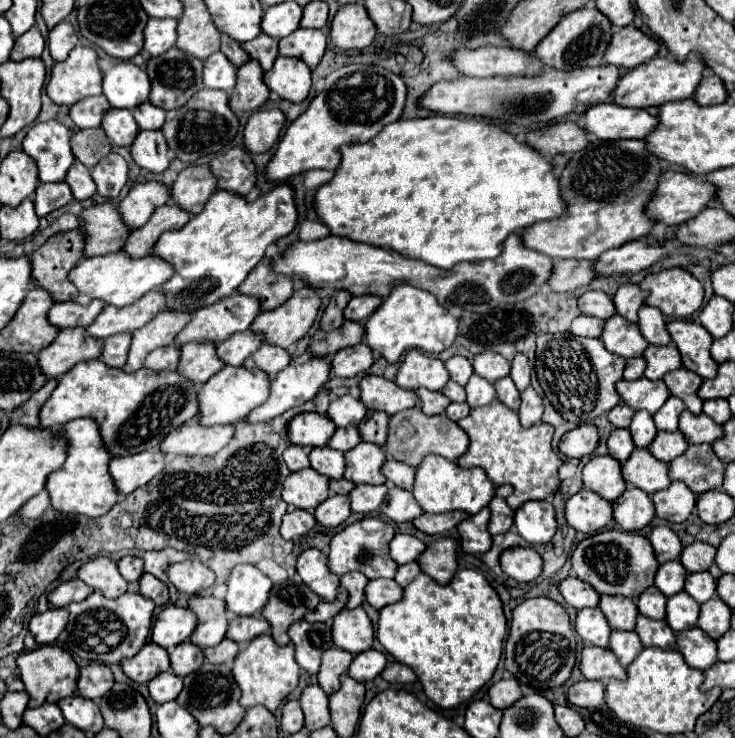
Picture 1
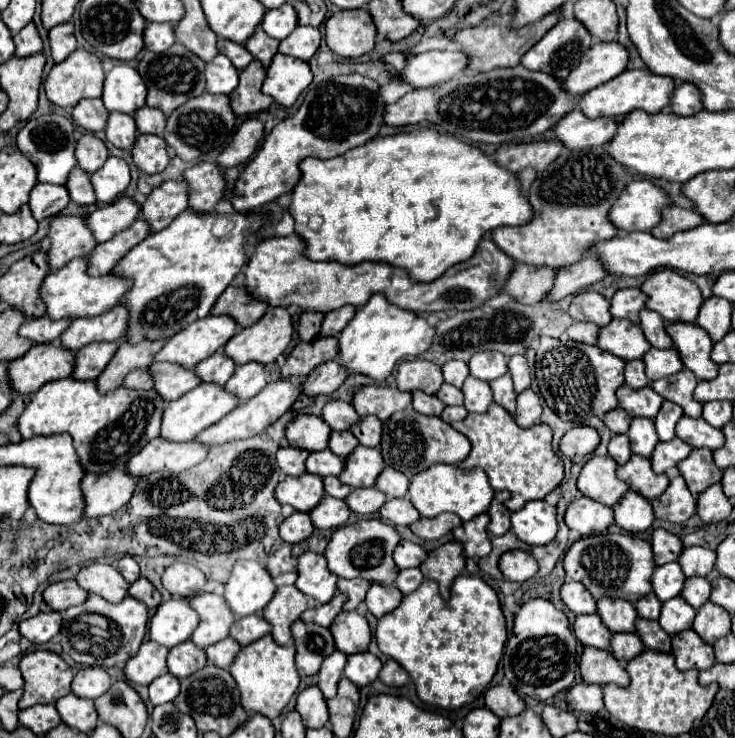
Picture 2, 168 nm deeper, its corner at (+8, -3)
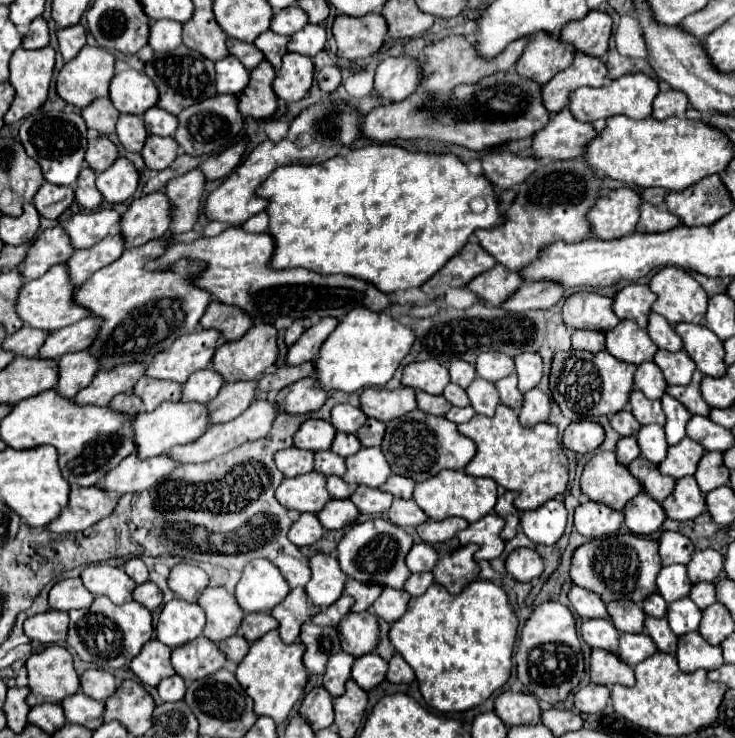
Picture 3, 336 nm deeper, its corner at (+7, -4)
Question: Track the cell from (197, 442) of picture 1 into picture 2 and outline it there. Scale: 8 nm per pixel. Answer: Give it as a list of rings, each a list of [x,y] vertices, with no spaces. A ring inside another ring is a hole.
[[[156,437],[128,461],[128,471],[140,477],[160,469],[170,469],[180,473],[204,461],[206,455],[208,455],[208,445],[200,445],[198,441],[172,443],[164,441],[164,437]]]

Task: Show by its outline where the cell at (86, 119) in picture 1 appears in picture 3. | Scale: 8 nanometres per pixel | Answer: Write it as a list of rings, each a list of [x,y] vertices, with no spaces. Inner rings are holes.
[[[97,98],[87,108],[81,110],[81,116],[85,118],[89,128],[99,130],[101,134],[113,134],[119,112],[109,98]]]

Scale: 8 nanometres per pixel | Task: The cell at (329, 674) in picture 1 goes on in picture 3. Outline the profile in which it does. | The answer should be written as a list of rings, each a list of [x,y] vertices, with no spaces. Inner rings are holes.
[[[345,652],[333,654],[333,658],[329,658],[329,664],[327,664],[327,670],[323,676],[323,686],[333,698],[345,694],[345,682],[351,674],[353,662],[355,662],[355,658]]]

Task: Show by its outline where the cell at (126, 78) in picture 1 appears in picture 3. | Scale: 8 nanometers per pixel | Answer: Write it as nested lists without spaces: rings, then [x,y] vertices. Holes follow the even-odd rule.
[[[125,70],[111,80],[111,102],[123,114],[145,114],[157,106],[159,92],[153,80],[137,70]]]

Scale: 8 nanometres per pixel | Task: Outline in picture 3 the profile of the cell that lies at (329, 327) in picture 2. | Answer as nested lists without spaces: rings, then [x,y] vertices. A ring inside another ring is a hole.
[[[327,316],[327,318],[321,318],[309,330],[305,330],[303,336],[287,350],[285,364],[297,366],[297,364],[303,364],[303,362],[311,362],[317,356],[321,342],[325,342],[325,338],[333,332],[333,326],[337,326],[337,320]]]

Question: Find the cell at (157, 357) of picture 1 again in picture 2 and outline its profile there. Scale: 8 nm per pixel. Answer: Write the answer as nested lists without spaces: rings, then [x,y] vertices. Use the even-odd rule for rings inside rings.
[[[134,369],[124,379],[124,387],[130,387],[130,389],[152,389],[152,373],[148,373],[148,369]]]

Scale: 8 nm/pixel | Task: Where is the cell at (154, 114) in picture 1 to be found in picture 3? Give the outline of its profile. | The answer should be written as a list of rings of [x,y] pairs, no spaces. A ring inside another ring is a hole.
[[[155,106],[151,110],[145,112],[143,116],[145,126],[149,130],[149,134],[157,134],[157,136],[173,136],[177,130],[177,116],[173,116],[171,112]]]

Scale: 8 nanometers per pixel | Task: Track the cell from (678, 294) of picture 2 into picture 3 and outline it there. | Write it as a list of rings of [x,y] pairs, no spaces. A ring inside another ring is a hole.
[[[667,266],[651,278],[649,288],[657,294],[653,312],[661,314],[671,326],[679,322],[703,324],[709,296],[691,274]]]

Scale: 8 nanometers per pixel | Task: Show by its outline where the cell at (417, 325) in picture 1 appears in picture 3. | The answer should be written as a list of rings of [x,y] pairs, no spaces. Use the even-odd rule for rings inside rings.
[[[367,308],[351,310],[329,334],[313,360],[317,386],[327,392],[341,390],[347,394],[357,392],[363,386],[385,386],[393,378],[401,360],[409,354],[413,340],[413,332],[405,324],[385,314]]]

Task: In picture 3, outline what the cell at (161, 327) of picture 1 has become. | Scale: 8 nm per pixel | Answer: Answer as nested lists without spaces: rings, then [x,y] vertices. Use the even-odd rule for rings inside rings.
[[[123,364],[111,372],[97,372],[93,382],[75,394],[73,402],[107,406],[113,400],[113,396],[129,392],[143,374],[145,374],[143,364]]]

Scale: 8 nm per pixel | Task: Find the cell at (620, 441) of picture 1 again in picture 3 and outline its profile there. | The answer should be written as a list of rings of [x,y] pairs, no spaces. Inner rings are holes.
[[[627,436],[627,438],[621,438],[617,442],[617,462],[621,462],[623,466],[629,466],[635,458],[641,456],[641,450],[639,450],[639,444],[635,440],[635,436]]]

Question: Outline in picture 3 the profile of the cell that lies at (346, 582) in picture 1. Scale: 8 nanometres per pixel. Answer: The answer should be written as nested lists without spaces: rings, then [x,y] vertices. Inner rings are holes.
[[[349,578],[347,584],[345,584],[345,592],[355,598],[355,604],[353,604],[353,608],[351,608],[353,612],[363,612],[363,610],[367,610],[367,608],[381,596],[381,590],[383,590],[383,586],[355,582],[353,578]]]

